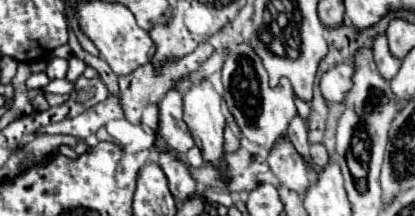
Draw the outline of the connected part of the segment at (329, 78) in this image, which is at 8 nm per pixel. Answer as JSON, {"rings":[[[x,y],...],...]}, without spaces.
{"rings":[[[342,63],[342,67],[334,67],[320,79],[320,89],[326,101],[330,103],[342,103],[346,99],[346,93],[352,89],[352,75],[354,65]]]}

